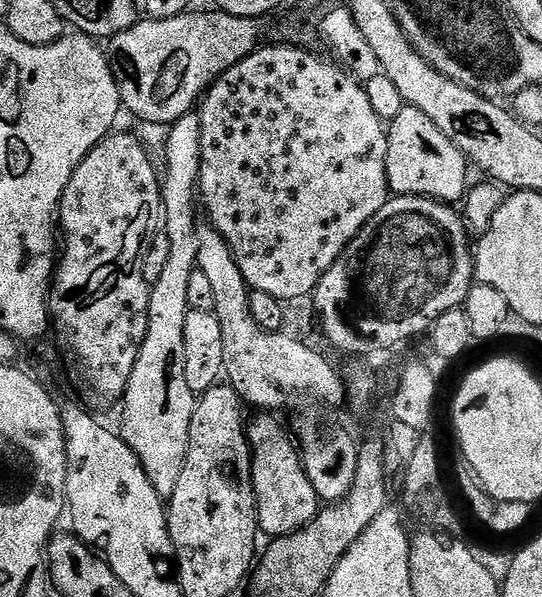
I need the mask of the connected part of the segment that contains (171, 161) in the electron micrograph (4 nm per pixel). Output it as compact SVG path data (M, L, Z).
M198 111L188 112L177 123L170 125L166 132L167 145L163 148L163 164L161 160L161 231L169 238L169 263L165 265L161 278L157 278L157 282L150 285L151 297L145 342L141 342L137 362L133 362L133 374L129 374L127 389L123 391L121 401L123 425L117 428L119 436L140 459L145 474L164 502L170 501L173 490L181 479L181 470L185 467L185 454L189 450L189 422L193 422L193 410L197 399L197 393L189 390L189 382L185 382L185 318L190 309L189 278L199 267L197 262L199 224L197 219L195 220L201 166L201 122Z

